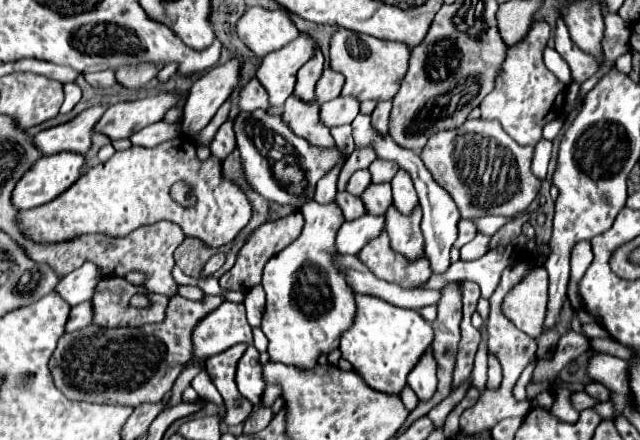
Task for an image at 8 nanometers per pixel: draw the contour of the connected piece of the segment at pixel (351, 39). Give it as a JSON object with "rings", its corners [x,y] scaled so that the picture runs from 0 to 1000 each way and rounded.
{"rings":[[[533,64],[517,82],[514,132],[517,132],[517,155],[539,173],[539,195],[533,209],[536,218],[552,218],[561,232],[567,227],[592,232],[592,227],[611,227],[620,214],[623,191],[636,164],[639,109],[623,95],[592,91],[583,82],[555,77]]]}

